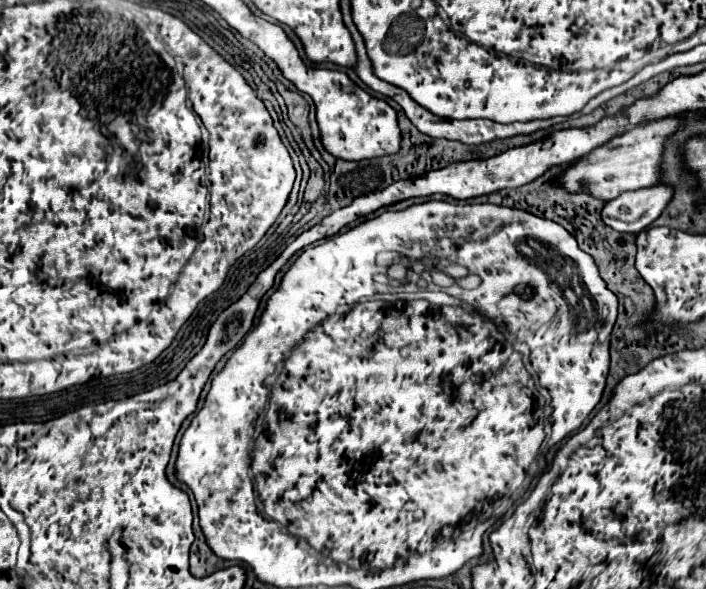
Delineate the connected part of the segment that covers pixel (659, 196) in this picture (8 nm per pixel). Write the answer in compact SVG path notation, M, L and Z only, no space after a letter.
M650 186L636 192L624 192L602 208L602 220L616 232L638 234L650 226L672 198L672 188Z

